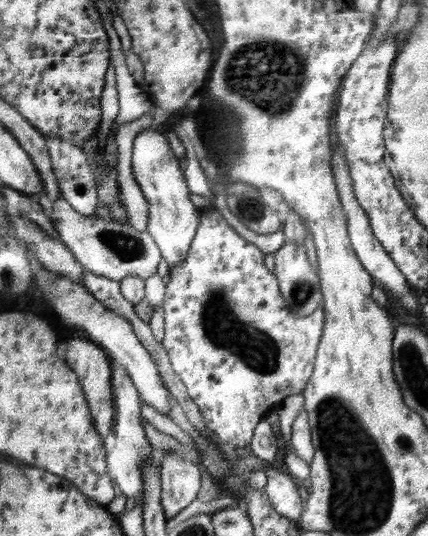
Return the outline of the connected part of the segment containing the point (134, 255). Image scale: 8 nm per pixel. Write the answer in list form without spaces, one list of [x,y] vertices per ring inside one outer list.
[[[61,193],[49,204],[48,217],[57,229],[59,240],[71,250],[84,269],[111,281],[121,281],[129,276],[137,276],[144,281],[150,275],[157,274],[162,251],[148,232],[139,232],[127,223],[105,220],[97,214],[84,216],[75,211]]]

